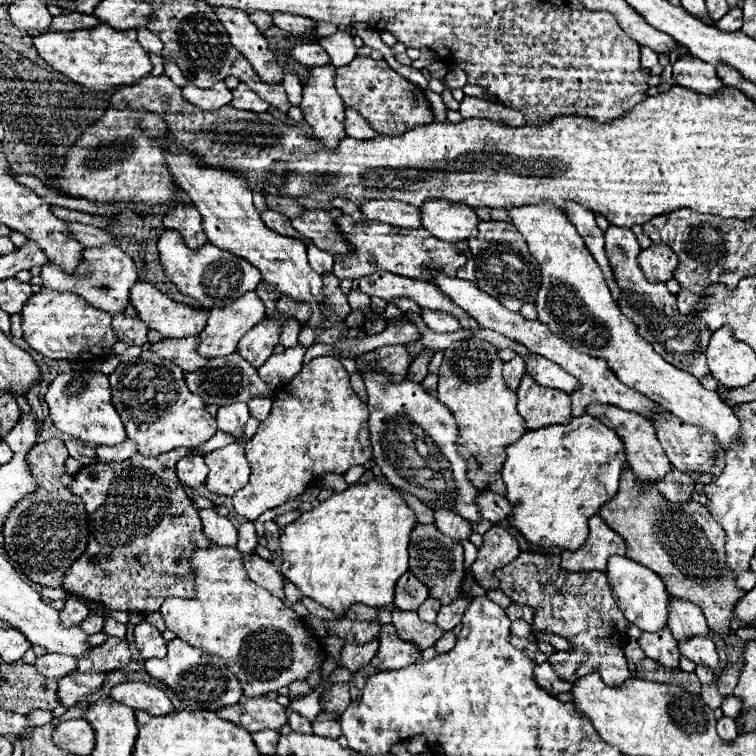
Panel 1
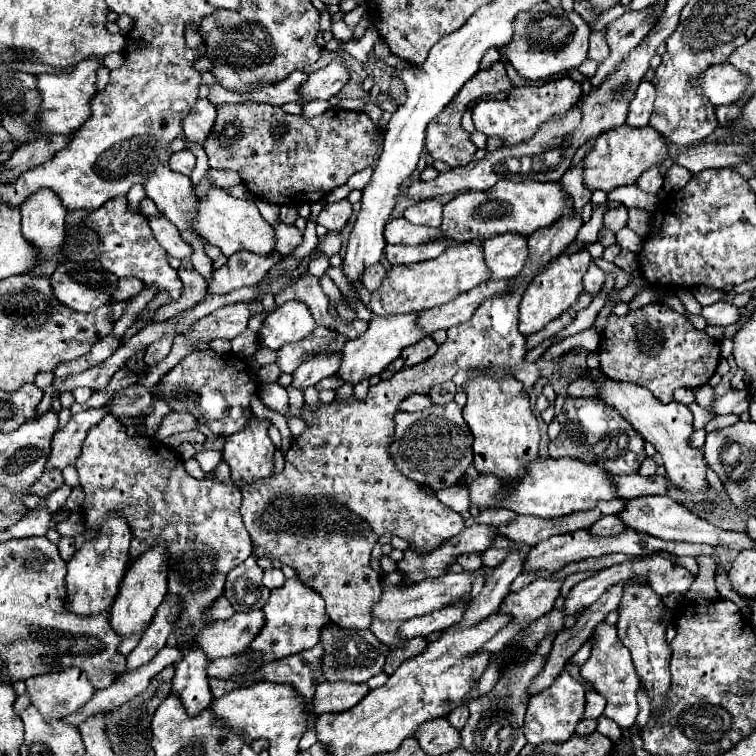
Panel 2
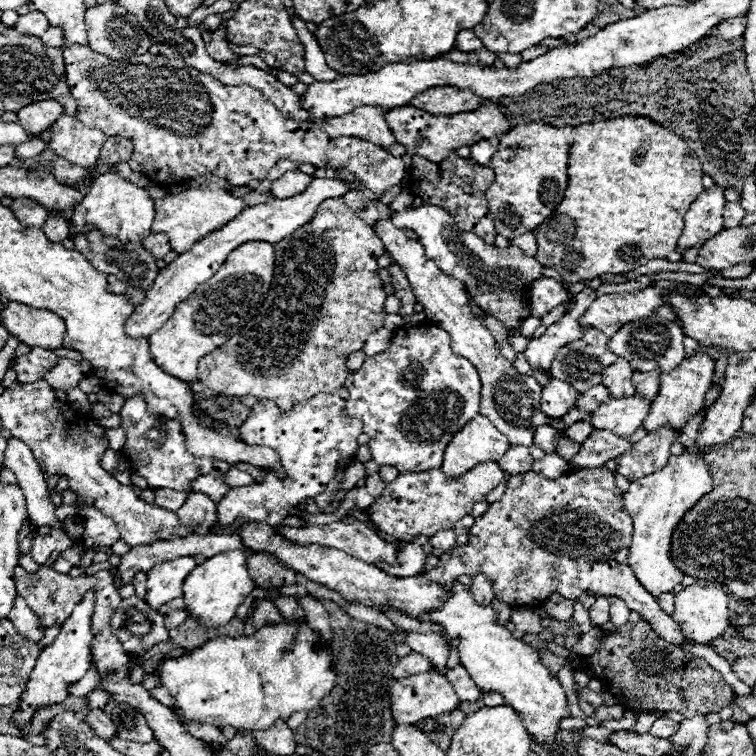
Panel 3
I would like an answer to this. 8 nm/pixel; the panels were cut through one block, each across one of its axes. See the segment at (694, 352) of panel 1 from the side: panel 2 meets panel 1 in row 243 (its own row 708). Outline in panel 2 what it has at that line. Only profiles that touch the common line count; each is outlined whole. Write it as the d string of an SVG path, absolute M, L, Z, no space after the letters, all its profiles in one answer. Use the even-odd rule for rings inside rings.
M600 622L594 628L590 640L592 640L592 652L590 652L590 658L582 664L580 674L586 678L586 682L590 682L594 686L594 690L598 694L602 694L606 698L604 716L612 718L622 730L628 730L636 722L636 714L638 714L636 690L640 686L640 678L632 664L630 652L620 642L620 638L616 634L616 626L612 626L608 622Z

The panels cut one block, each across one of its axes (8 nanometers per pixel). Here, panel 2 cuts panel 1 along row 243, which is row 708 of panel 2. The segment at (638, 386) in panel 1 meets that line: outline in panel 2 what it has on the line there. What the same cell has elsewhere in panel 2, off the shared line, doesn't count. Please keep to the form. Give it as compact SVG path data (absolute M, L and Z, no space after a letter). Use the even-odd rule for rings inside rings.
M566 672L560 678L556 678L556 682L548 690L544 690L536 696L530 696L526 718L524 718L526 740L530 744L542 744L548 740L564 742L564 738L570 738L584 712L584 694L586 694L586 688Z

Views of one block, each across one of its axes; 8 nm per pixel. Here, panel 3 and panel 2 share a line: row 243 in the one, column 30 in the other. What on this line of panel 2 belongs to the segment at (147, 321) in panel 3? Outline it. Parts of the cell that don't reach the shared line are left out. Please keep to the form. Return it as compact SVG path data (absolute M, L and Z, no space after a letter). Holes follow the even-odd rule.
M38 190L36 194L32 194L32 198L28 198L28 202L24 202L24 208L20 208L20 212L22 212L22 236L30 242L30 246L36 252L36 266L28 270L28 274L34 278L50 278L62 262L62 248L66 238L64 206L60 206L60 200L56 198L56 194L52 194L52 190Z

